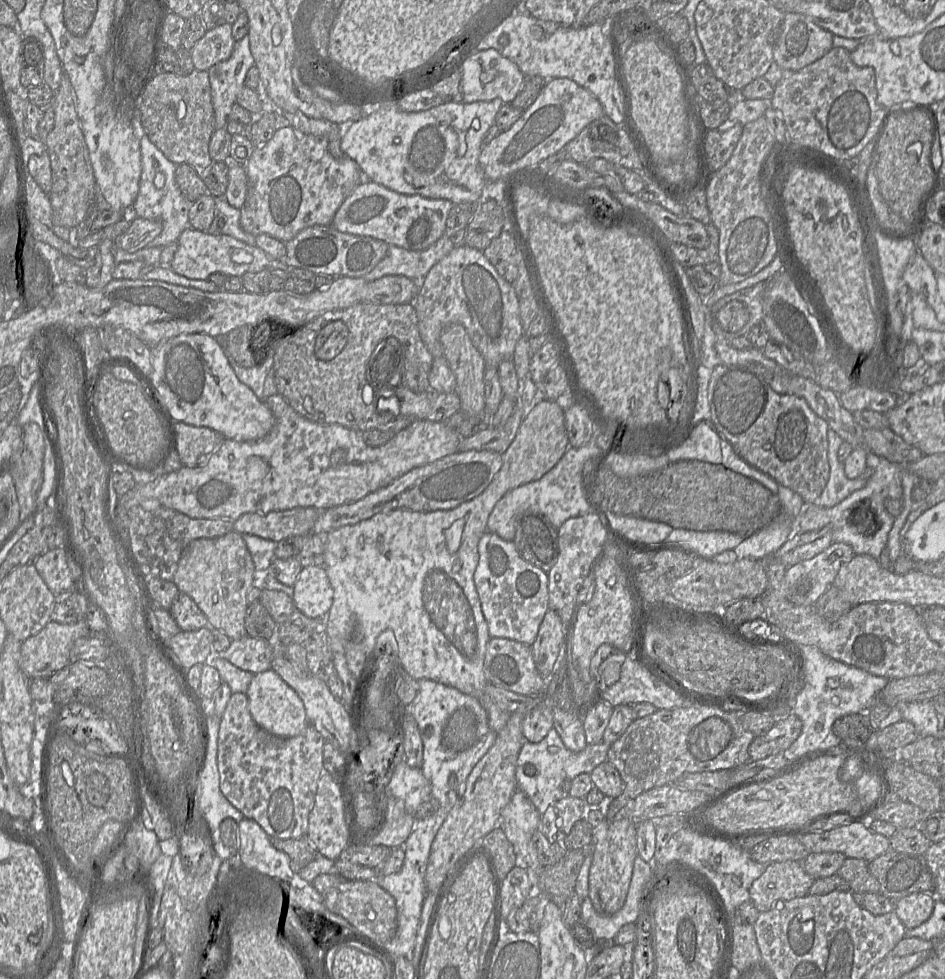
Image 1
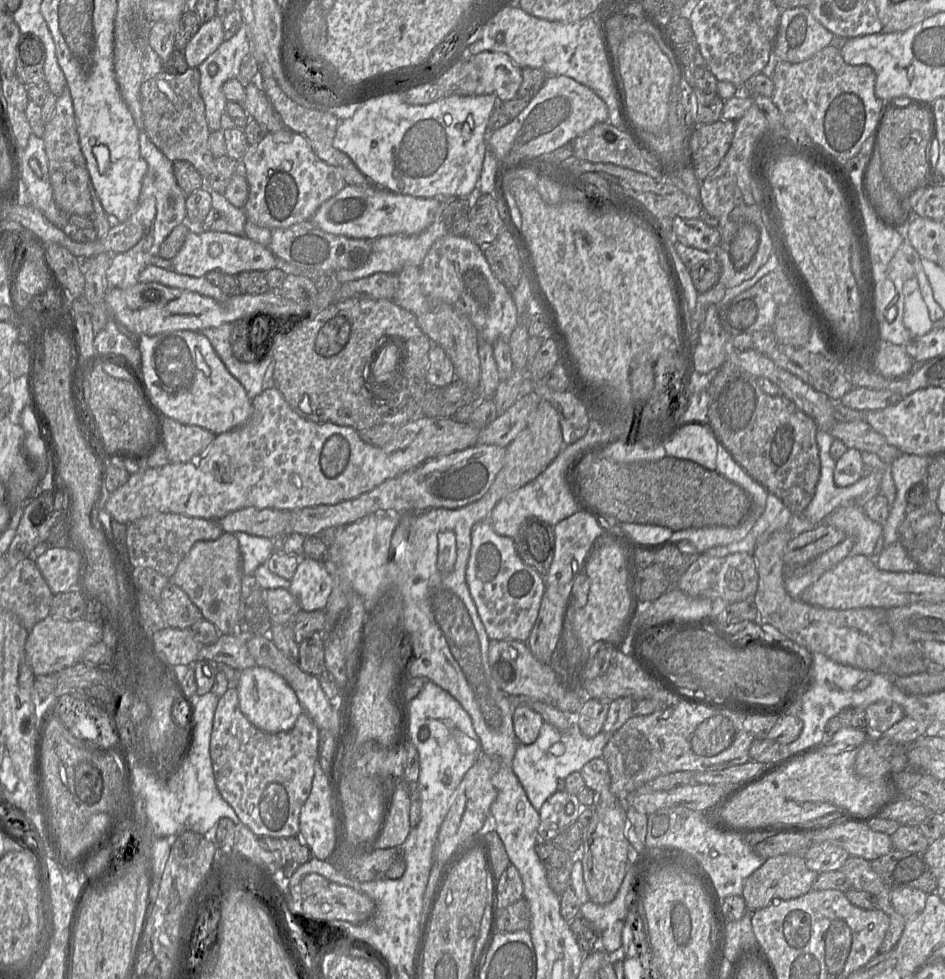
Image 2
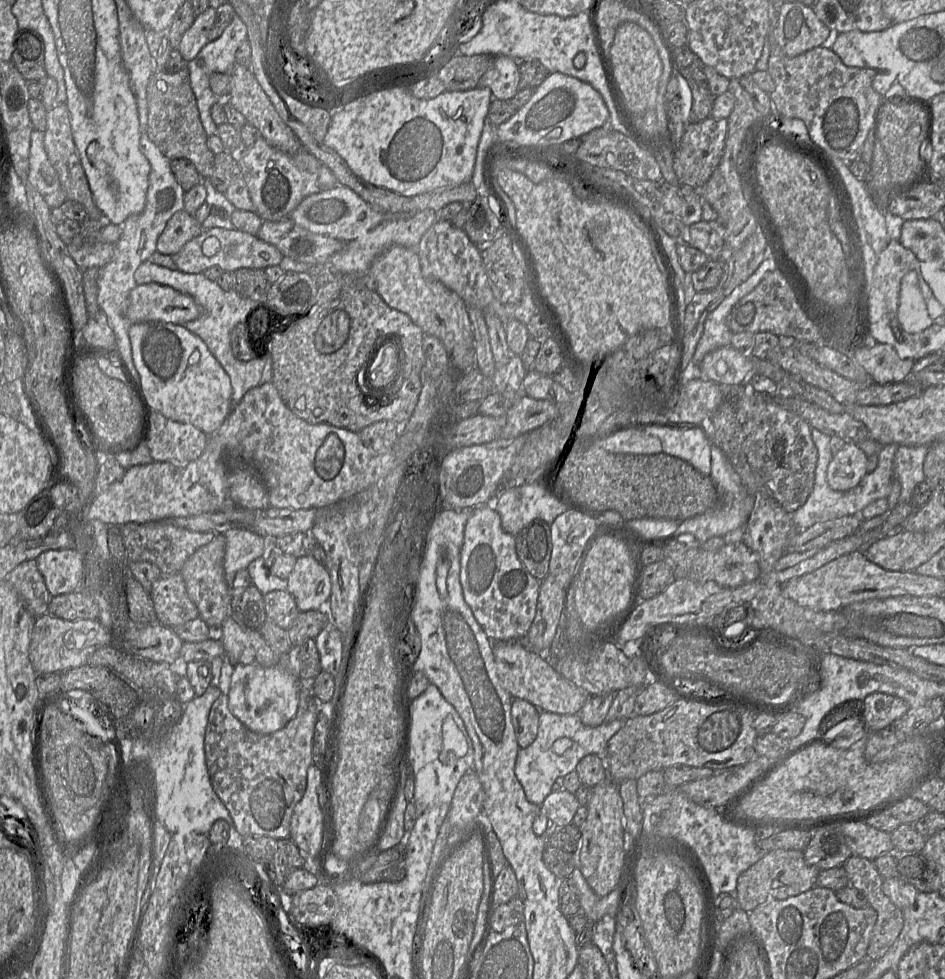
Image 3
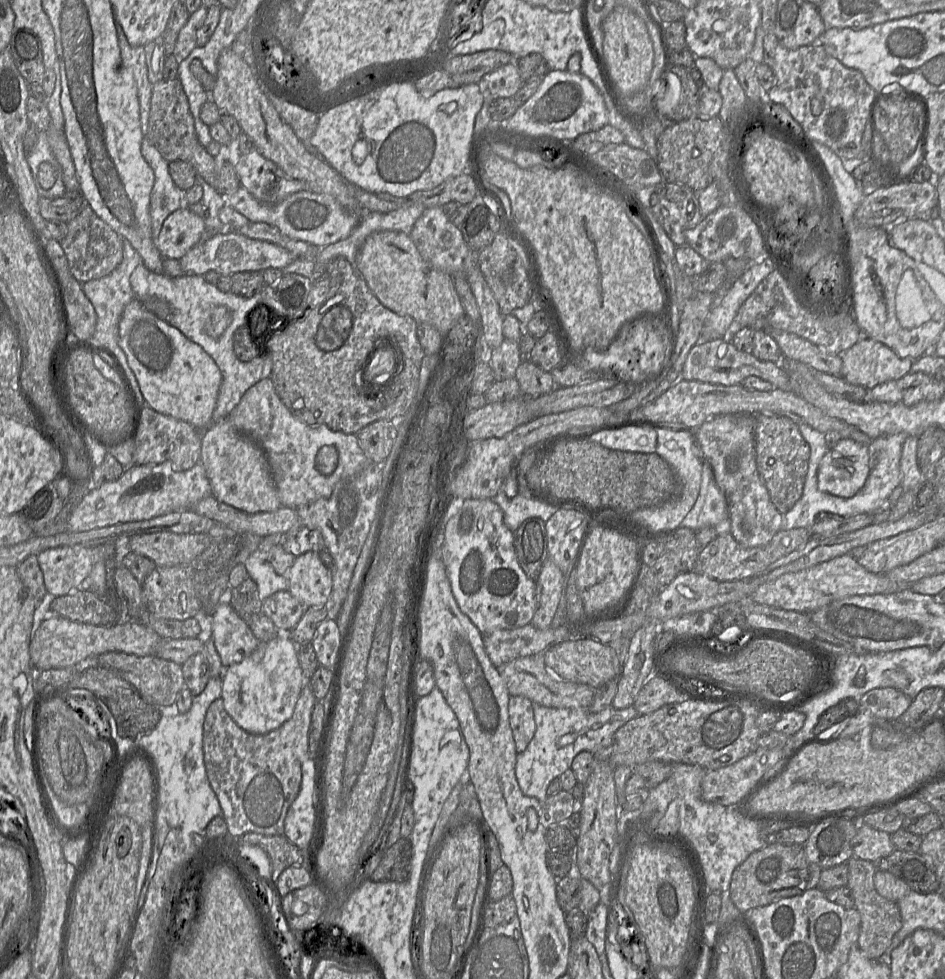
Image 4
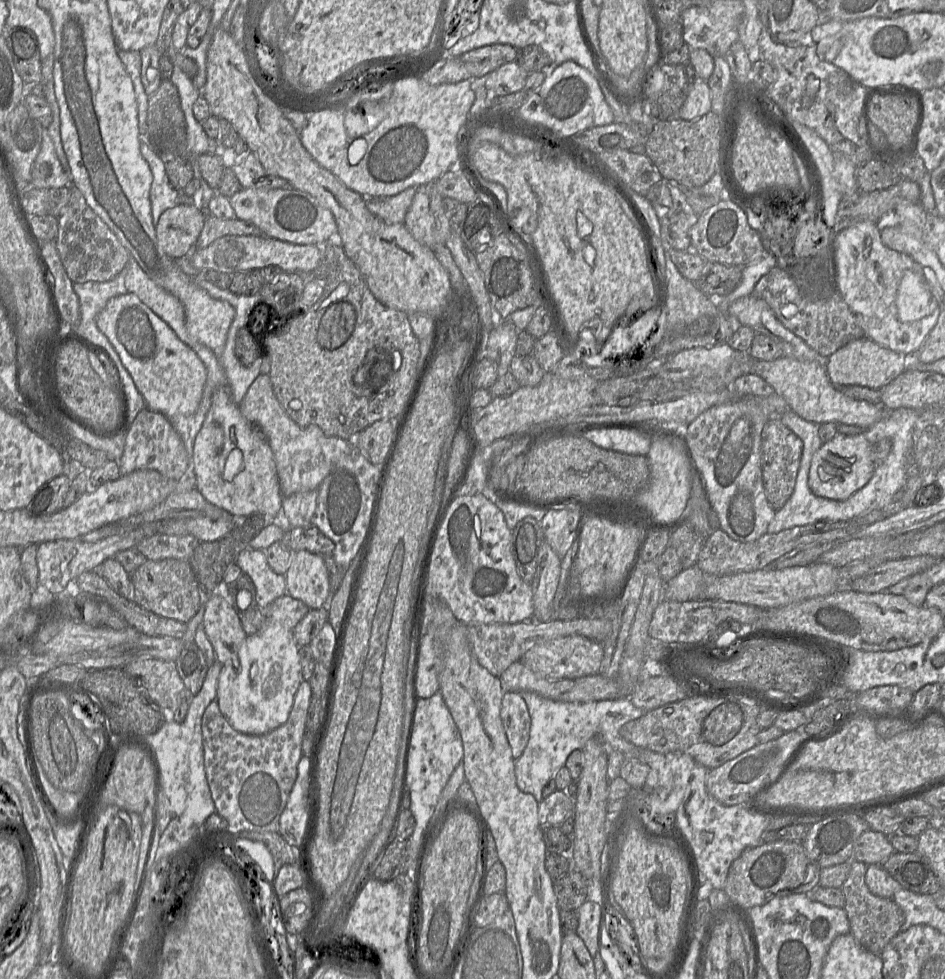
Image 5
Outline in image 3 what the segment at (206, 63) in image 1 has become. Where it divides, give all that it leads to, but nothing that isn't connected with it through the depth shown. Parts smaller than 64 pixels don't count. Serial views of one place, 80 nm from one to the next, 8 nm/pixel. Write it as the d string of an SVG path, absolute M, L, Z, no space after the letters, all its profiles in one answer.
M208 7L203 13L195 17L192 26L184 33L179 52L186 62L196 58L199 51L209 43L208 33L216 17L216 10Z

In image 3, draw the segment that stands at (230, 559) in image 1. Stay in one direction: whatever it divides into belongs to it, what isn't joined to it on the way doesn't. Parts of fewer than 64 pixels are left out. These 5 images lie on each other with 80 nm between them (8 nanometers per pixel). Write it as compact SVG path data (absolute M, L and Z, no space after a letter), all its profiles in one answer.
M216 534L210 543L201 546L189 556L179 570L188 597L197 607L199 617L211 629L218 629L231 611L231 589L225 581L223 570L225 546L224 534Z

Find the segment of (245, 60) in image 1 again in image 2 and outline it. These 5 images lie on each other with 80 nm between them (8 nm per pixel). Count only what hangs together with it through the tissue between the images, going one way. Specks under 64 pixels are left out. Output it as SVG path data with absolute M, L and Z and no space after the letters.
M244 25L230 39L225 40L218 49L198 66L200 74L199 93L205 104L205 117L211 132L221 130L221 116L225 113L227 99L222 92L223 84L238 78L243 58L250 53L250 46Z

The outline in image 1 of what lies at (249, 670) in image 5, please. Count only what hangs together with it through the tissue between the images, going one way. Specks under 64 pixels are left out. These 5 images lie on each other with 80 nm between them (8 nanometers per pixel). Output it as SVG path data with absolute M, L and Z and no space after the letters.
M272 669L253 674L245 694L253 720L261 729L271 735L276 737L298 736L309 725L302 700L295 690Z

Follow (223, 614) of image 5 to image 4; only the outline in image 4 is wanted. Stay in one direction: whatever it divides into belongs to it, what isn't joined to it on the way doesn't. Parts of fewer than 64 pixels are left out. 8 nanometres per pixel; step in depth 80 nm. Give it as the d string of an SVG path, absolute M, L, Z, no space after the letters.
M218 603L215 606L210 619L210 629L221 664L228 668L251 655L260 644L247 623L229 604Z

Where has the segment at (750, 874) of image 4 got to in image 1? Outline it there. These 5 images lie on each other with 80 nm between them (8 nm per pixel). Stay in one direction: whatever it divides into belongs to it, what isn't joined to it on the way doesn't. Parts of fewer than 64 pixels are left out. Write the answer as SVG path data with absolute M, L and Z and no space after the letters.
M775 862L767 865L764 873L752 883L750 901L760 913L767 912L779 900L808 895L814 881L804 870L802 862Z

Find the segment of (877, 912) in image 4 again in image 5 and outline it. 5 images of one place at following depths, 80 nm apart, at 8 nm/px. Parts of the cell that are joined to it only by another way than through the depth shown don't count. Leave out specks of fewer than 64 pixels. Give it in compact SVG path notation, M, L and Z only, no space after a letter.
M852 860L847 879L841 886L845 897L844 910L850 924L850 934L867 950L880 954L890 940L900 932L904 921L901 908L892 898L874 895L865 883L867 864Z

